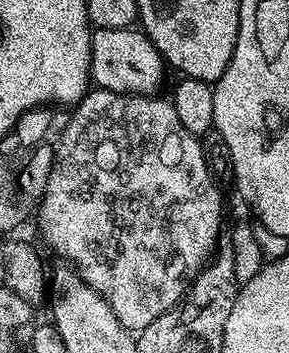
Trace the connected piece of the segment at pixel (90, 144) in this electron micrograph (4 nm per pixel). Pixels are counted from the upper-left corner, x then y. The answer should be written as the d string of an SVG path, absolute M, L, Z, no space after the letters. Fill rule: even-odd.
M101 89L87 90L86 96L73 108L70 120L62 131L58 143L54 147L54 164L51 167L51 176L48 177L47 188L36 207L36 219L46 234L46 239L62 255L71 259L73 270L77 271L82 279L116 313L120 325L124 325L132 333L137 333L152 325L156 317L160 317L172 305L181 301L182 294L190 286L194 276L206 266L208 260L215 254L222 227L222 195L214 184L215 176L211 166L207 163L207 154L199 136L188 133L184 125L180 125L180 117L176 117L176 109L169 98L158 99L152 95L125 95L115 91Z

